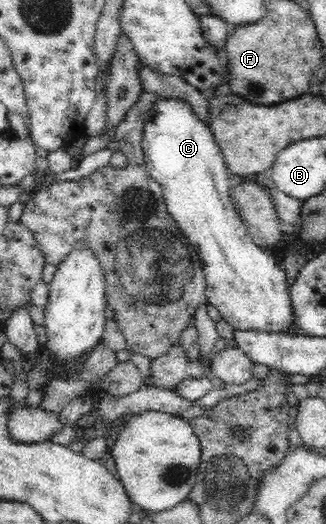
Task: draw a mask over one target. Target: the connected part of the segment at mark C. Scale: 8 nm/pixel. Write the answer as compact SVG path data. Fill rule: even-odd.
M159 95L148 110L151 111L148 119L144 120L141 138L147 173L161 186L167 213L197 249L206 277L208 304L217 307L221 316L235 325L235 330L287 330L292 323L292 308L285 272L277 266L273 255L269 256L266 248L257 246L247 233L231 198L230 188L234 180L229 175L212 127L195 115L191 104L179 97Z

